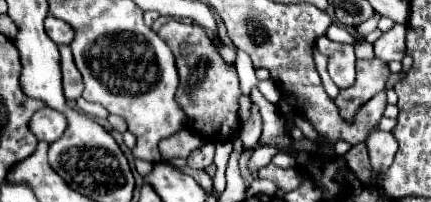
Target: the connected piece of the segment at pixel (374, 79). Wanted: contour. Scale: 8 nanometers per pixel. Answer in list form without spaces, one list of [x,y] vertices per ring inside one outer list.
[[[374,57],[371,60],[356,61],[355,83],[349,89],[341,89],[335,103],[345,119],[353,119],[357,109],[375,93],[383,91],[387,85],[387,79],[391,75],[388,66],[380,59]]]

